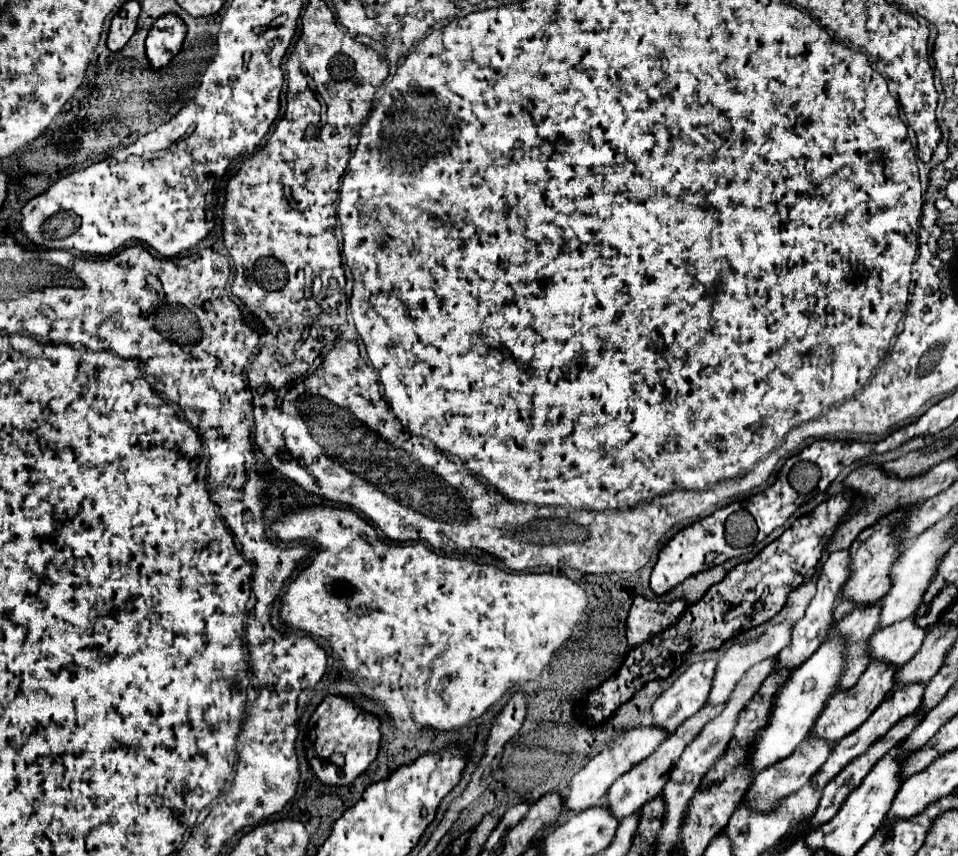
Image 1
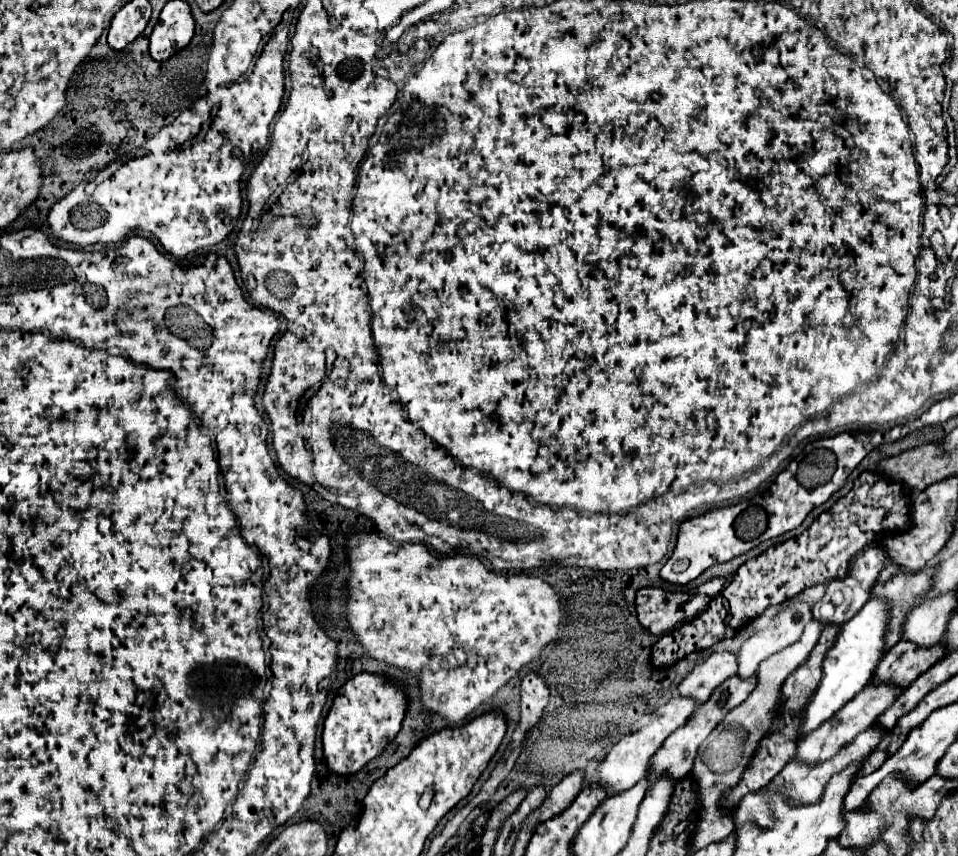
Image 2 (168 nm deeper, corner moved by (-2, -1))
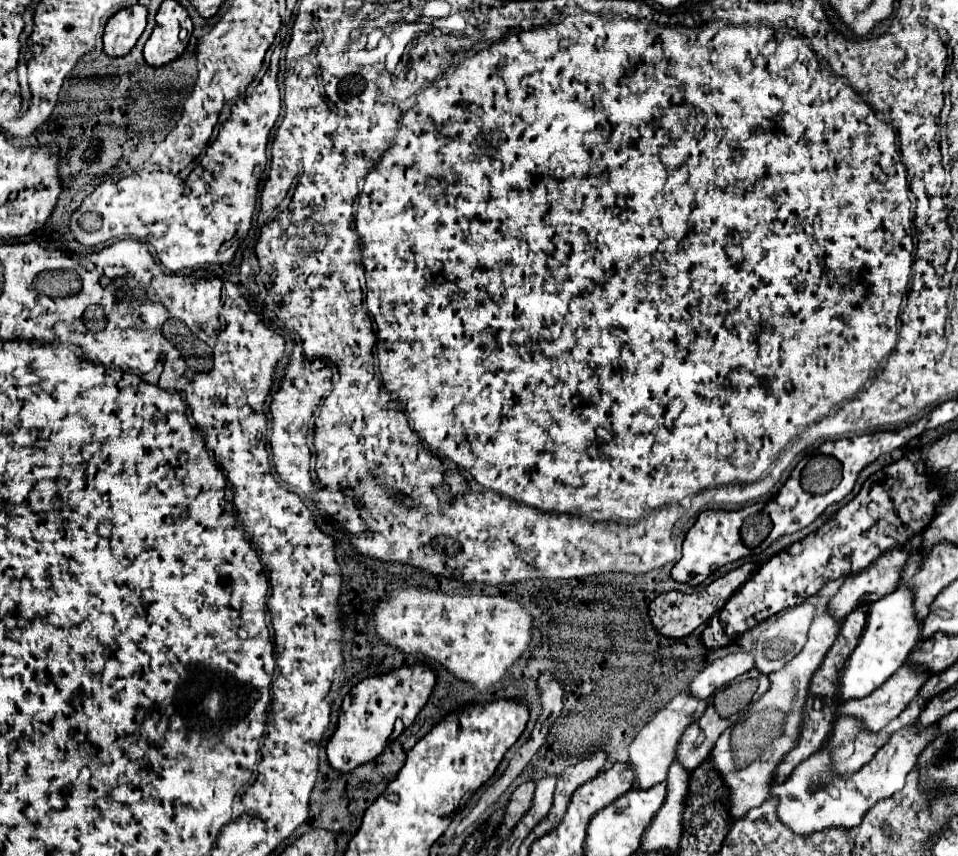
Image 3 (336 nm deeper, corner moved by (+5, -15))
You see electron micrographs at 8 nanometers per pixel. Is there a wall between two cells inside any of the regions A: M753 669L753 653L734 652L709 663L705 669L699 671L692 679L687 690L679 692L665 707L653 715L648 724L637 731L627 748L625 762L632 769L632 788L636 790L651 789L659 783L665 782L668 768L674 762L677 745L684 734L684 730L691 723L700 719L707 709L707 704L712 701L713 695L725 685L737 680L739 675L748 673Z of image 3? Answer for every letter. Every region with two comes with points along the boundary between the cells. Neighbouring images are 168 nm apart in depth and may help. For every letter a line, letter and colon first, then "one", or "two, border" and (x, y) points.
A: two, border (686, 692), (695, 698), (709, 701)

